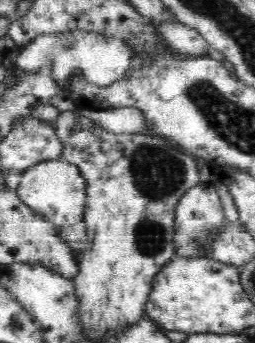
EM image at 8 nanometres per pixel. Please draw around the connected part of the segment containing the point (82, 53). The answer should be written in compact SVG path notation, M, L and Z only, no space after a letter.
M90 32L89 39L82 40L78 47L73 51L62 52L57 57L56 67L53 70L53 76L60 80L61 85L65 87L65 80L70 77L70 73L79 71L83 73L89 81L98 85L110 85L110 81L122 77L122 73L131 65L130 48L126 47L124 41L110 38L102 34Z

